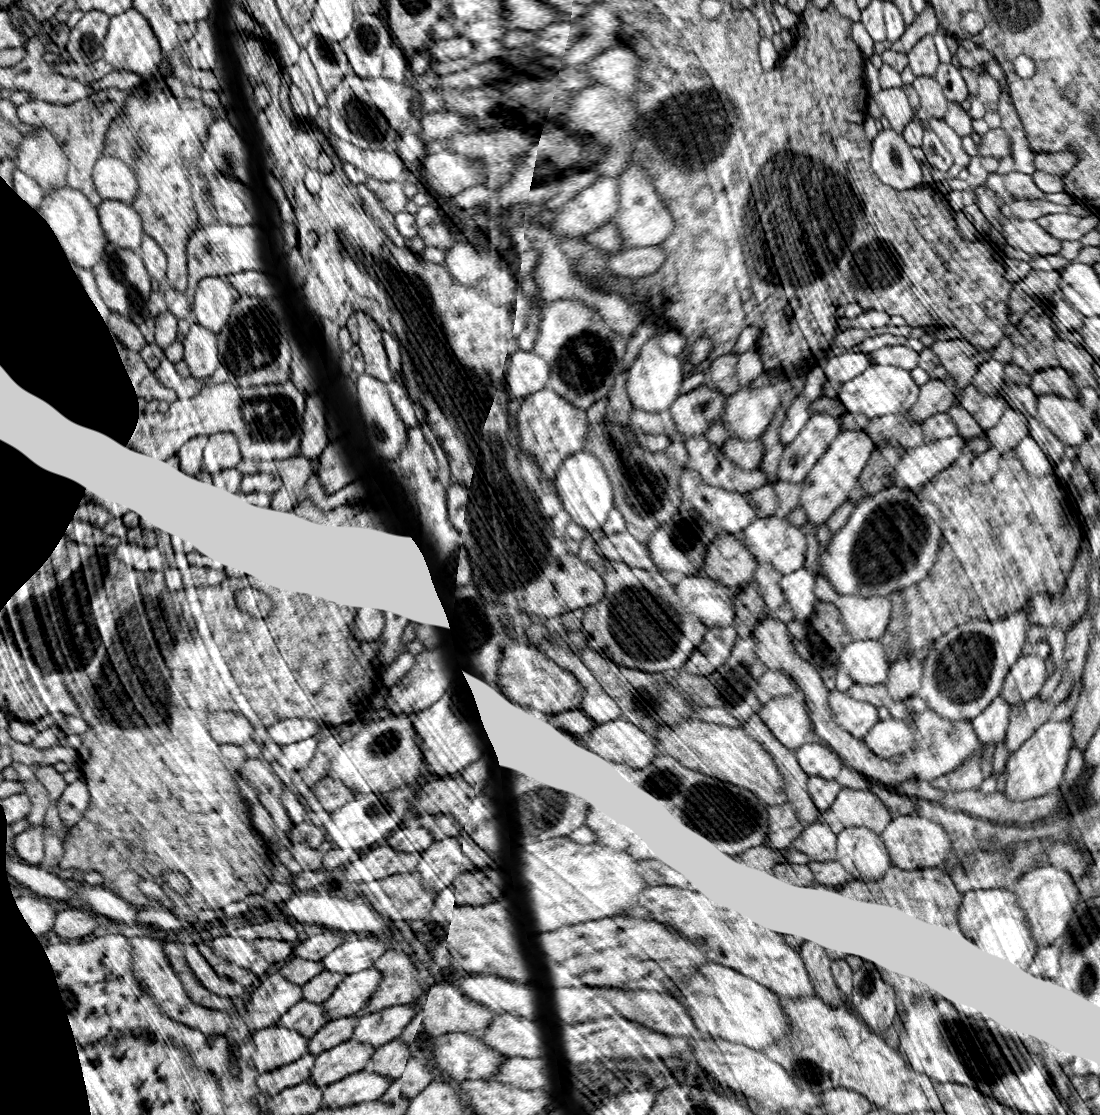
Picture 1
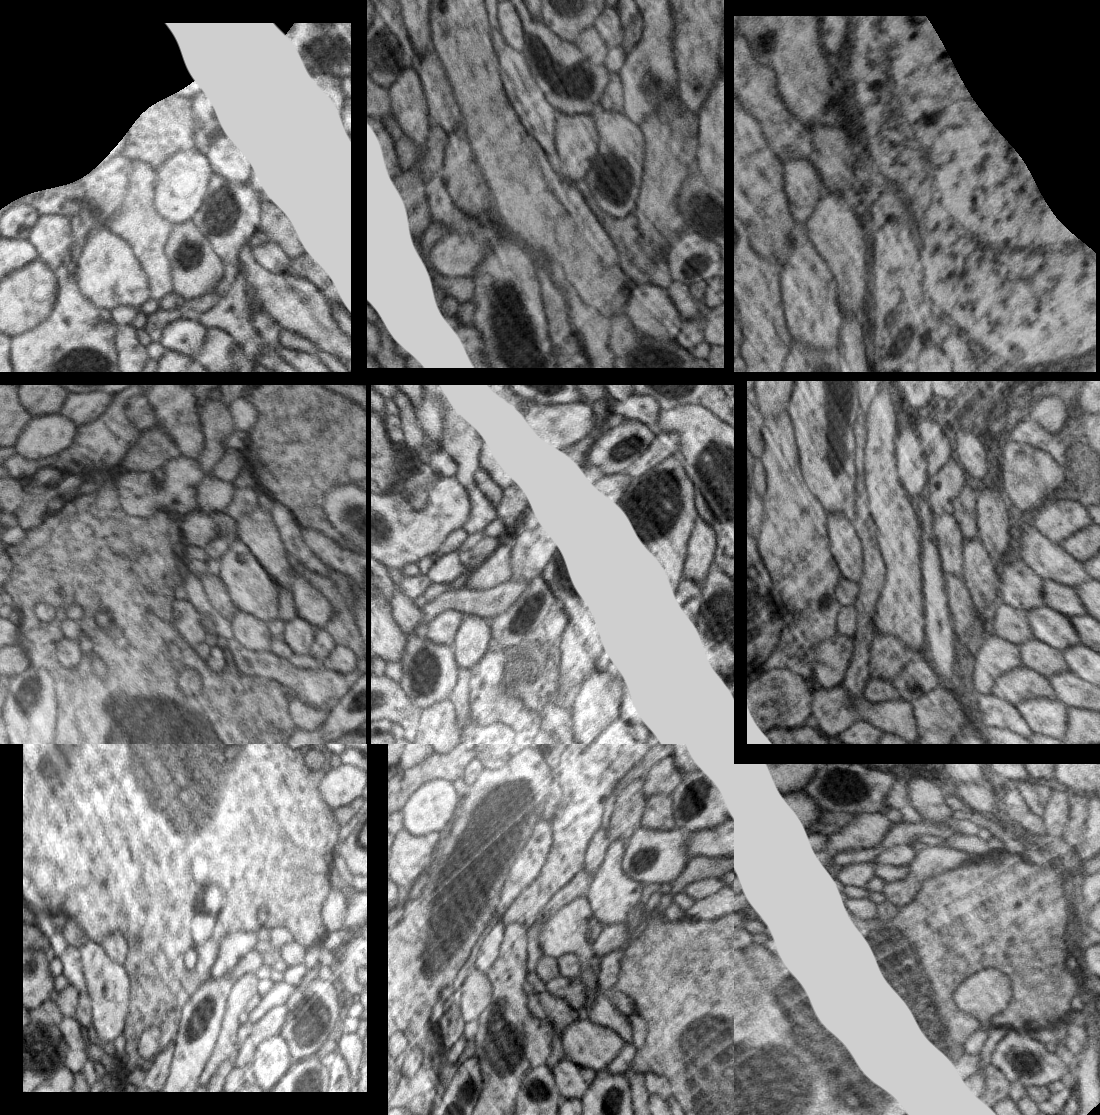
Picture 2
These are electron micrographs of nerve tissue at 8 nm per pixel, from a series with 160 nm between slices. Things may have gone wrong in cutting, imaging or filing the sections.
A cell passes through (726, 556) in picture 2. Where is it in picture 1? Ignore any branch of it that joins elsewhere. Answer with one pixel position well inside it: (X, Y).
(667, 796)

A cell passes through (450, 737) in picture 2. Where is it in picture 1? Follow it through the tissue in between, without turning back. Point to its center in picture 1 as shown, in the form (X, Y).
(646, 492)

